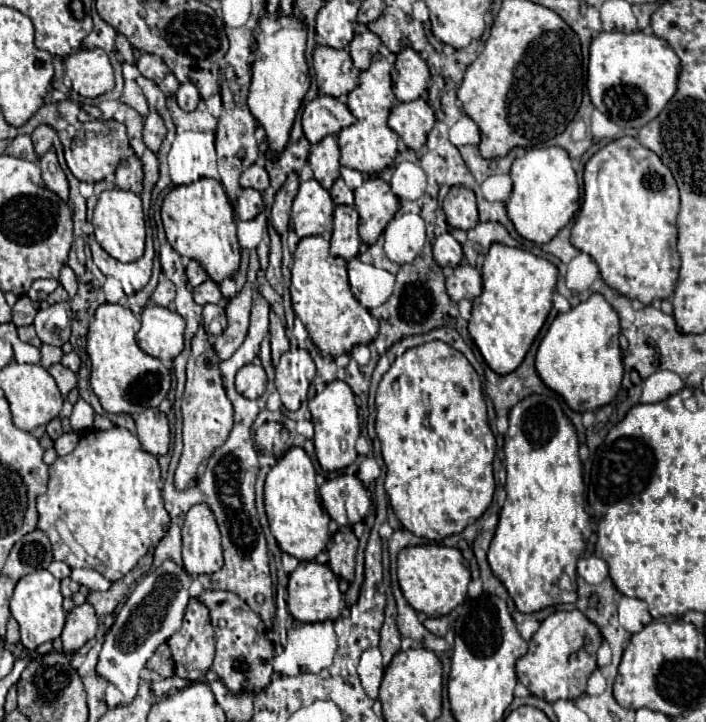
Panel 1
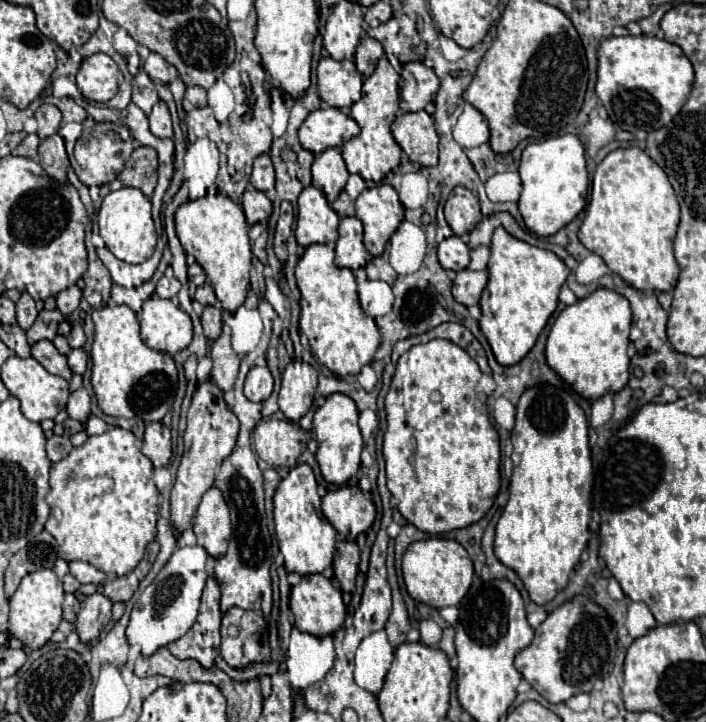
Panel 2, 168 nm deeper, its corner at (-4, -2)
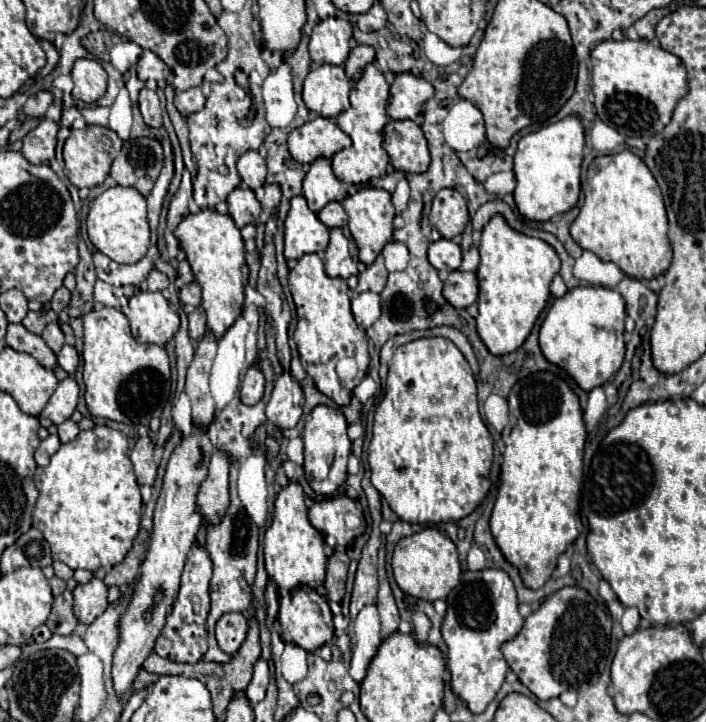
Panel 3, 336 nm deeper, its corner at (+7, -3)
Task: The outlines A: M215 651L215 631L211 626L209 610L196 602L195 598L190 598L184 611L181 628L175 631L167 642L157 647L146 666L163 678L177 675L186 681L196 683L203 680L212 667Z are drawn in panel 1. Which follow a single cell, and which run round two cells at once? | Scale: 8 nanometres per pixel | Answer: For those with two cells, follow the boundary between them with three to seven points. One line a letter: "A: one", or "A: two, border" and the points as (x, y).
A: two, border (166, 642), (173, 662), (174, 674)

